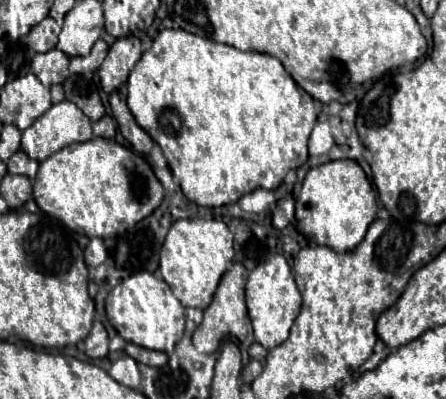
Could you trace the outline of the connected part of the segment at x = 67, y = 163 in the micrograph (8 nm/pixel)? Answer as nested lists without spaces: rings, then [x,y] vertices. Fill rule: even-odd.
[[[104,137],[72,143],[44,159],[34,181],[34,201],[74,233],[108,239],[148,217],[164,199],[164,187],[146,157]]]

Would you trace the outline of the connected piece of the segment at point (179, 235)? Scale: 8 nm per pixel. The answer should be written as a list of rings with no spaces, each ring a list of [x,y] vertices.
[[[178,219],[170,225],[166,241],[160,251],[160,273],[162,279],[170,285],[174,297],[182,303],[182,307],[198,307],[206,309],[218,283],[228,267],[234,261],[234,235],[232,231],[218,219]]]

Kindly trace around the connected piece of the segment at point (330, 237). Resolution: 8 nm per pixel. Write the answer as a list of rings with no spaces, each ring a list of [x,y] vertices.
[[[328,161],[310,167],[296,201],[296,219],[300,231],[318,245],[328,245],[338,253],[356,249],[368,233],[368,225],[376,211],[376,199],[372,185],[366,181],[362,169],[354,161]]]

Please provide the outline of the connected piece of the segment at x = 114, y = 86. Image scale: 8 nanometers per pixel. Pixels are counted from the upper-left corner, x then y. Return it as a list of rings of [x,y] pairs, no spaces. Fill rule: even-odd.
[[[120,37],[108,49],[108,57],[102,61],[98,77],[106,95],[120,91],[130,69],[142,57],[142,43],[138,37]]]

